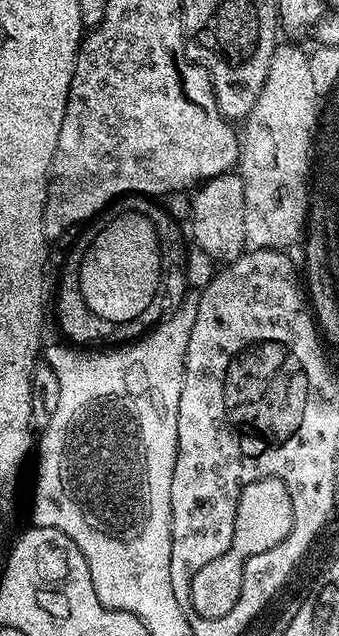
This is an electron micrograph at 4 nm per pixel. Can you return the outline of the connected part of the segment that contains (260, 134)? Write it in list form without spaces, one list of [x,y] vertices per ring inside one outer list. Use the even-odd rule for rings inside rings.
[[[284,41],[279,44],[270,61],[270,69],[266,73],[266,81],[254,101],[247,118],[242,121],[242,138],[240,139],[240,158],[238,160],[238,174],[240,180],[244,182],[244,241],[252,249],[292,249],[301,242],[306,231],[306,224],[310,214],[310,178],[308,170],[312,167],[312,134],[318,131],[318,121],[316,125],[316,75],[312,72],[312,63],[308,60],[308,55],[303,51],[303,46],[293,45]]]

